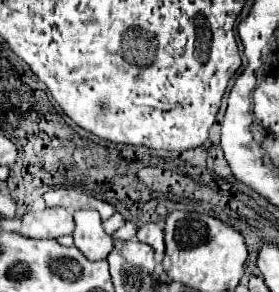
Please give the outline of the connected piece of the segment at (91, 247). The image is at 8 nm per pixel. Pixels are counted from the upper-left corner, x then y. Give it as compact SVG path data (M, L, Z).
M77 210L75 212L75 246L89 260L103 260L113 250L113 238L103 230L99 212Z

